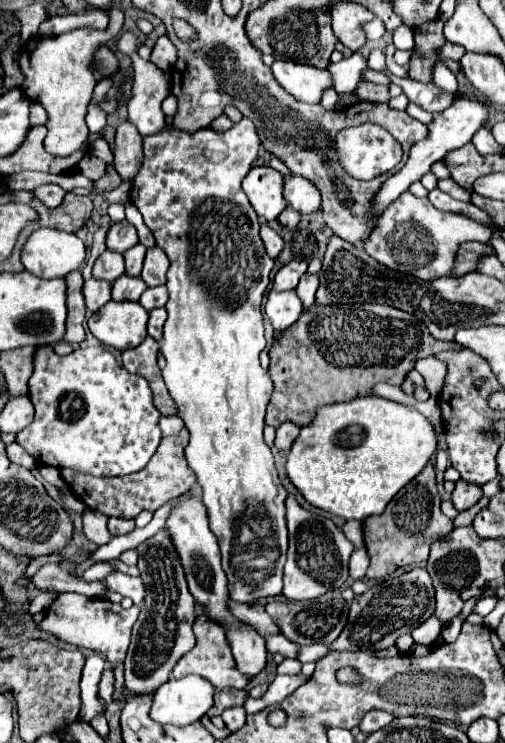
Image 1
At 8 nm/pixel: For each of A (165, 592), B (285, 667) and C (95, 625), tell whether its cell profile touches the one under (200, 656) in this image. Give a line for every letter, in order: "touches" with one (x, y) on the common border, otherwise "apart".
A: touches (189, 649)
B: apart
C: apart

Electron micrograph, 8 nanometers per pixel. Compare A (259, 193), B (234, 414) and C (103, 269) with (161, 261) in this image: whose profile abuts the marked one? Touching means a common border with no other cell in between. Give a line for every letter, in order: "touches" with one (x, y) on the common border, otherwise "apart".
A: apart
B: touches (168, 259)
C: apart

